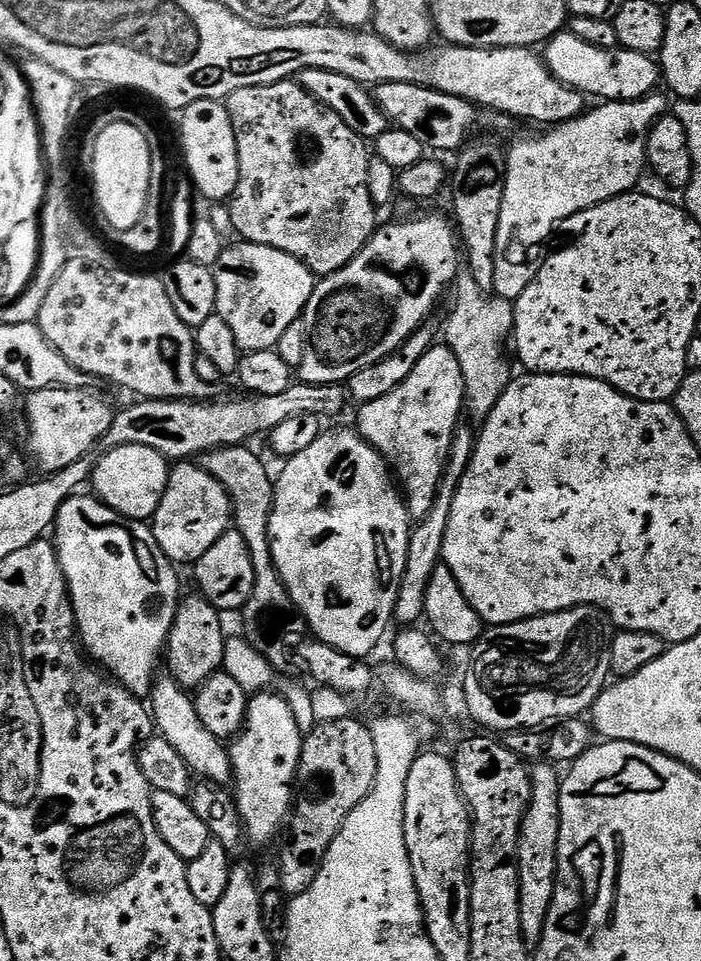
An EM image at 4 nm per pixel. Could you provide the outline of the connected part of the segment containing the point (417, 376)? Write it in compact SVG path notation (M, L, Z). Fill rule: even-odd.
M433 346L429 348L427 354L416 363L414 370L410 374L410 378L406 378L406 382L402 382L402 386L398 386L394 390L390 390L390 394L386 394L386 398L377 398L374 402L366 402L359 405L360 413L356 416L355 427L360 433L360 437L367 442L374 450L378 450L380 455L388 462L388 467L392 469L395 479L398 481L399 487L402 489L403 495L406 497L408 506L408 515L413 521L419 522L424 516L430 514L430 510L436 501L436 495L440 489L440 479L444 477L444 470L448 466L448 455L450 454L450 446L454 442L454 434L456 429L461 427L460 411L464 408L464 400L466 401L466 387L464 384L463 372L458 366L458 359L448 346Z

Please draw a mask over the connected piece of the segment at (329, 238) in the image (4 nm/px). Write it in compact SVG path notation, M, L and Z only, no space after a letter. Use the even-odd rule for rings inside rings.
M295 79L234 90L234 94L230 94L227 98L226 107L230 114L230 122L234 126L234 142L238 146L238 186L233 190L230 203L227 205L227 207L229 206L228 212L232 215L232 228L240 235L237 237L249 244L261 244L270 246L274 250L282 250L301 260L312 273L320 278L342 270L342 266L349 264L367 246L368 239L372 237L378 227L378 221L376 221L378 209L372 203L368 189L369 145L361 136L354 134L354 130L350 130L350 126L346 126L346 122L342 122L342 118L338 118L338 114L334 114L334 110L318 103Z

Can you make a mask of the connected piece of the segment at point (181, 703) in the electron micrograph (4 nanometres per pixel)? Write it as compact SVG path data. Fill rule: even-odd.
M157 679L150 693L150 711L154 728L166 742L174 746L174 750L182 756L189 771L201 781L213 786L224 786L232 780L232 758L225 741L219 740L206 726L202 726L202 718L198 718L196 701L175 680ZM152 700L152 704L151 704Z

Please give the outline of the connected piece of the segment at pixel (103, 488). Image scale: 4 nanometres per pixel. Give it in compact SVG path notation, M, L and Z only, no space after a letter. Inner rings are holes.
M137 444L109 448L103 455L104 457L96 460L96 468L92 471L90 484L91 487L96 487L95 495L126 518L151 521L168 485L169 461L162 454L158 454L158 450L150 450L150 446Z

